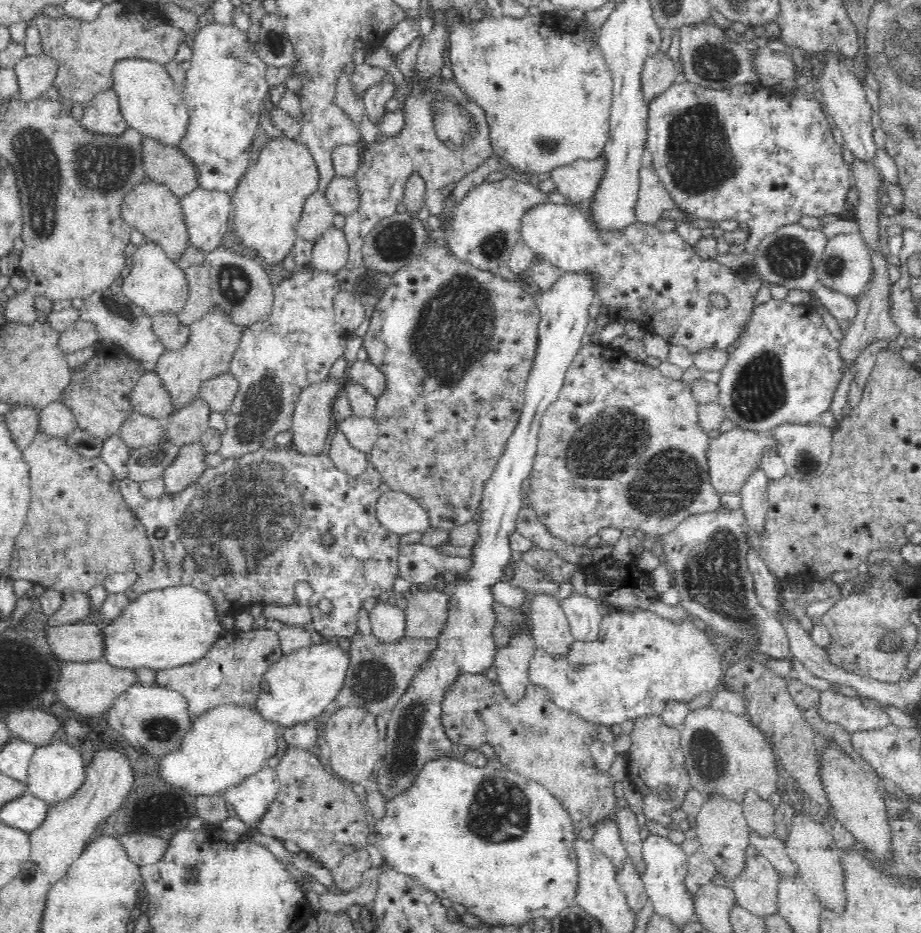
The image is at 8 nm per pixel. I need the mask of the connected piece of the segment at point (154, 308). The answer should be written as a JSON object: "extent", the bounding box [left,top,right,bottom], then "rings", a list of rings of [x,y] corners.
{"extent":[122,240,188,315],"rings":[[[146,240],[136,248],[131,259],[131,270],[123,278],[122,294],[136,303],[147,315],[180,312],[188,300],[188,281],[185,271],[177,265],[164,250],[153,241]]]}

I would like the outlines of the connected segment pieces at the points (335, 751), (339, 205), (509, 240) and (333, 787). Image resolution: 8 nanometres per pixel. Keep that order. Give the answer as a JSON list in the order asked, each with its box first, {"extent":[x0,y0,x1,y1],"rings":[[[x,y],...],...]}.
[{"extent":[323,706,383,782],"rings":[[[346,706],[333,711],[328,711],[323,718],[325,725],[324,739],[330,748],[330,762],[333,770],[348,782],[366,782],[372,770],[375,770],[380,762],[379,759],[383,753],[382,741],[378,735],[378,726],[376,726],[376,715],[368,709],[360,706]]]},{"extent":[325,176,361,217],"rings":[[[356,176],[334,177],[326,190],[325,198],[338,215],[348,217],[360,208],[361,198],[359,181]]]},{"extent":[446,176,548,272],"rings":[[[510,176],[496,182],[485,181],[474,185],[466,190],[456,207],[454,220],[446,234],[449,252],[483,271],[496,272],[500,266],[508,266],[510,250],[522,239],[524,216],[532,208],[548,204],[548,194],[534,184],[520,182]]]},{"extent":[260,747,372,871],"rings":[[[290,747],[279,757],[274,769],[278,795],[260,821],[260,833],[296,842],[300,850],[314,854],[314,858],[329,871],[338,866],[346,854],[365,855],[364,848],[372,829],[364,818],[364,808],[349,783],[334,778],[324,769],[317,752]]]}]

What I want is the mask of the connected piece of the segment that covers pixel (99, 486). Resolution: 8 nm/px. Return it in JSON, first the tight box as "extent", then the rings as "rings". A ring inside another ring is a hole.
{"extent":[4,431,152,593],"rings":[[[42,431],[23,448],[23,455],[30,466],[32,496],[26,524],[12,544],[11,560],[4,574],[13,581],[29,580],[45,589],[66,593],[70,590],[87,592],[96,584],[102,584],[108,574],[127,571],[137,575],[150,570],[152,551],[145,526],[124,498],[112,469],[100,457],[86,458],[76,452],[76,448],[68,446],[66,438],[50,436]]]}

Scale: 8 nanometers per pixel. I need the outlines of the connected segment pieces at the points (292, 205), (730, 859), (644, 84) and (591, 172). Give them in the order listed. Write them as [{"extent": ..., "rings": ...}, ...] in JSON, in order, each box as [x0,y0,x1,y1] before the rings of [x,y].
[{"extent":[231,137,320,265],"rings":[[[272,137],[252,157],[233,195],[231,228],[246,247],[258,252],[265,265],[280,264],[296,243],[295,226],[306,200],[319,188],[320,172],[307,144],[298,137]]]},{"extent":[692,794,750,884],"rings":[[[712,794],[700,806],[700,811],[692,825],[695,826],[696,836],[700,842],[701,854],[732,884],[732,880],[738,877],[740,868],[748,861],[745,849],[749,845],[750,828],[743,813],[743,806],[726,798],[724,794]]]},{"extent":[640,52,679,103],"rings":[[[657,52],[647,56],[640,70],[640,91],[644,102],[648,103],[657,93],[679,79],[674,68],[674,63],[667,54]]]},{"extent":[550,152,608,206],"rings":[[[606,152],[592,160],[576,159],[570,164],[552,168],[550,176],[557,190],[566,196],[571,204],[585,206],[591,203],[608,174]]]}]

